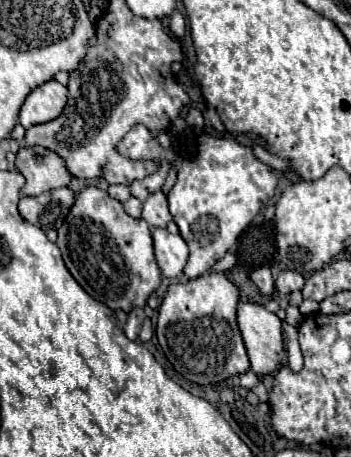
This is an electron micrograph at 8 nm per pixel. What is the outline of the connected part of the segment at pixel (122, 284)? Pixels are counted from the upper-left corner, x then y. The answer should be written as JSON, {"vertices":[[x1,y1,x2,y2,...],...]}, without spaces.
{"vertices":[[85,186,77,192,67,218,57,232,57,246,73,278,85,292,107,304,111,310,129,312,135,306,143,308,149,294,159,288,161,270,153,256,153,238,151,230,147,230,147,222,131,218,123,210,123,204,105,190]]}

